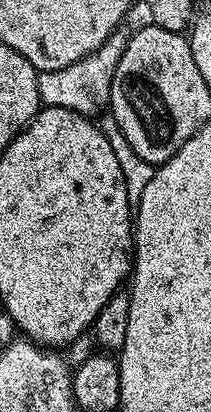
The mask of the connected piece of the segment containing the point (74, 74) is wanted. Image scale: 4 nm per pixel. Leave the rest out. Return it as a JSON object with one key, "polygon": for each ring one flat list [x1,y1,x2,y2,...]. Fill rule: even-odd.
{"polygon":[[117,30,113,32,110,39,102,42,102,46,98,46,98,50,86,54,86,58,82,58,70,66,62,66,62,70,39,73,38,94,41,105,45,108,74,110,79,116,89,118,103,113,110,104,114,70,118,70,118,58,122,58,122,50,128,44,128,37,127,31]]}

